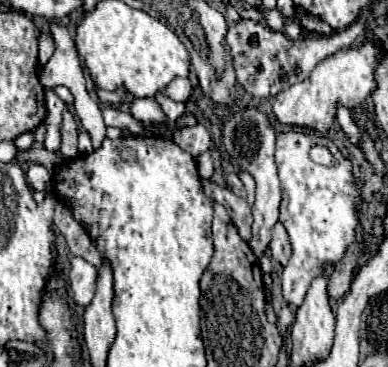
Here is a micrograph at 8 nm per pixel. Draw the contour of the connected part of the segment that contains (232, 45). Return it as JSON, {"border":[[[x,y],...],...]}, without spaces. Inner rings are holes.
{"border":[[[240,19],[236,25],[232,25],[228,29],[228,33],[224,37],[224,45],[232,59],[230,65],[236,73],[236,81],[252,97],[264,99],[264,97],[276,97],[280,91],[288,89],[290,85],[304,81],[320,61],[338,53],[340,49],[348,49],[348,47],[356,45],[360,33],[362,33],[362,21],[356,21],[348,29],[336,31],[328,39],[296,39],[296,41],[292,41],[284,33],[272,31],[268,25],[262,25],[260,21]]]}

